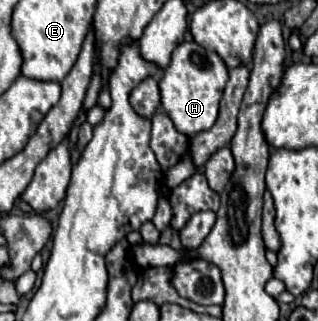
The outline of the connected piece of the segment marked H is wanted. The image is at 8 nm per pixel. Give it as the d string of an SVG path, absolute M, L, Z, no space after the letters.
M181 42L173 54L169 66L163 70L163 78L159 80L159 94L165 114L173 120L173 126L187 134L189 138L197 132L209 130L219 112L219 100L223 94L223 86L227 82L227 66L219 58L219 54L205 50L195 42Z

